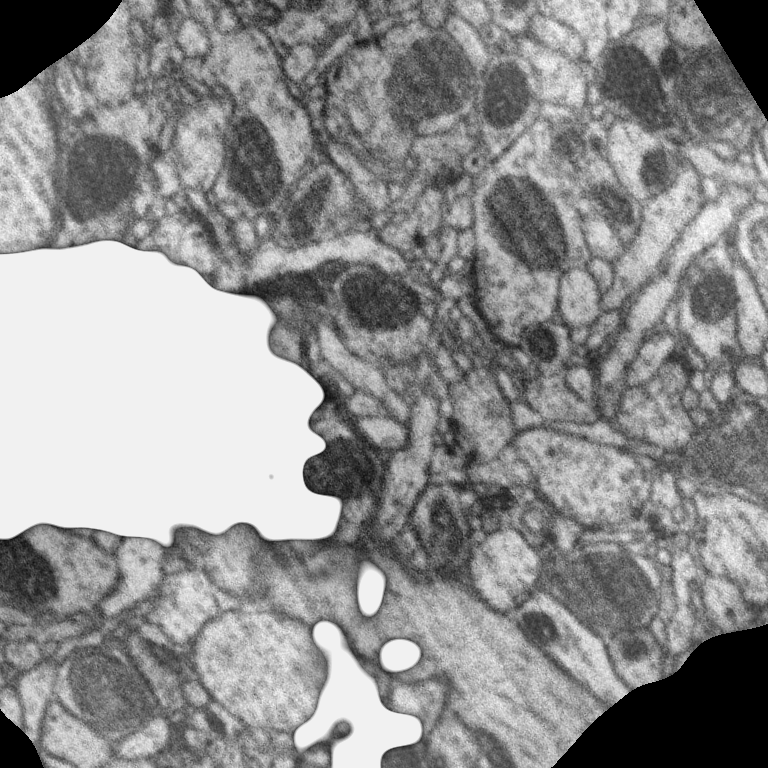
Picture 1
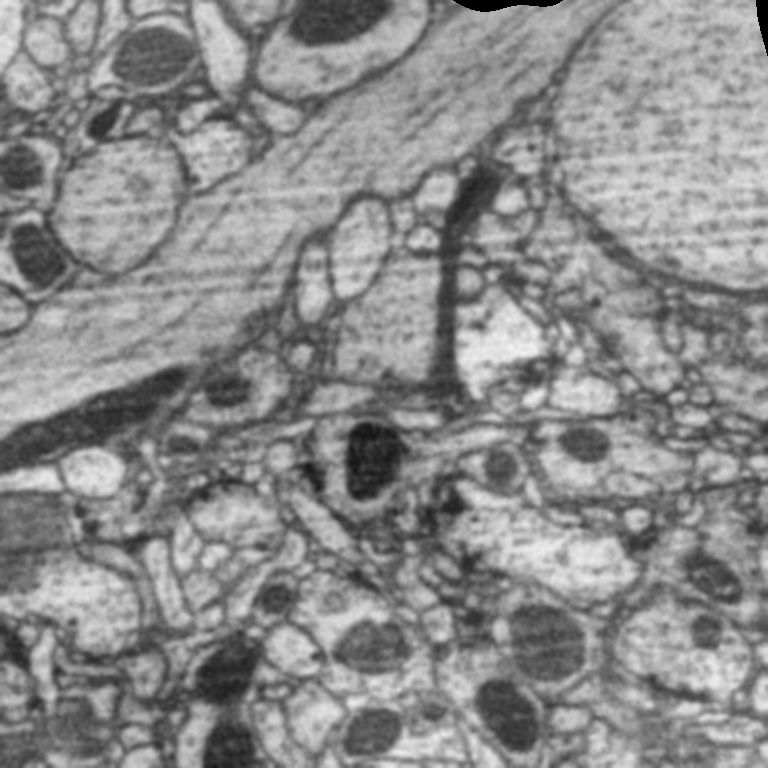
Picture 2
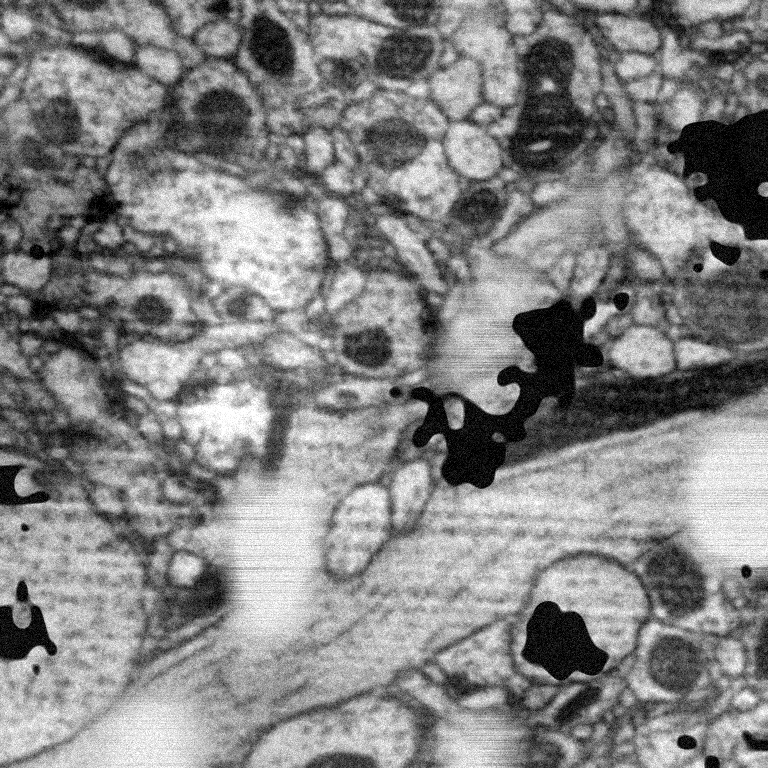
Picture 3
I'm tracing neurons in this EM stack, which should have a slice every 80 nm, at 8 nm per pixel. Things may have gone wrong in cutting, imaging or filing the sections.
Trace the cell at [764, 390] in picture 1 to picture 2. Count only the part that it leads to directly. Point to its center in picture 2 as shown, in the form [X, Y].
[142, 760]

